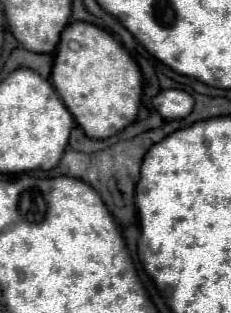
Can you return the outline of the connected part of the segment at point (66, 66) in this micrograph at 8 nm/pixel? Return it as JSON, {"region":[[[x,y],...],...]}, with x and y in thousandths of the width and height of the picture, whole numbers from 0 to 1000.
{"region":[[[307,70],[247,147],[221,262],[385,441],[472,441],[558,403],[602,351],[610,224],[558,166],[455,96]]]}

